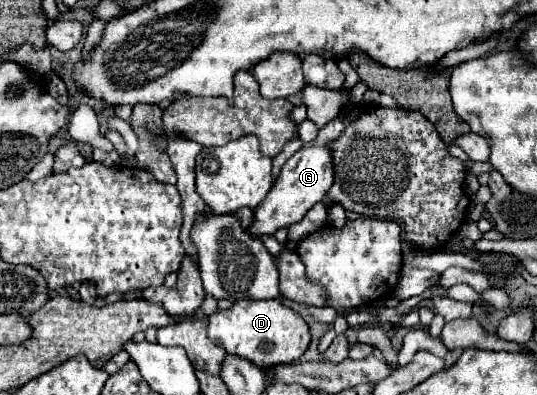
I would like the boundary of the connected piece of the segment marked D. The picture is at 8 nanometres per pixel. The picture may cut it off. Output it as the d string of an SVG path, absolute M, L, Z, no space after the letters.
M244 301L244 303L234 303L232 309L228 311L216 311L214 315L208 317L208 337L226 349L228 355L238 355L244 357L248 361L252 361L256 367L264 369L270 365L280 365L280 363L296 363L304 351L308 349L310 343L310 331L308 331L308 323L304 321L304 317L296 311L292 311L290 307L282 305L280 301Z

